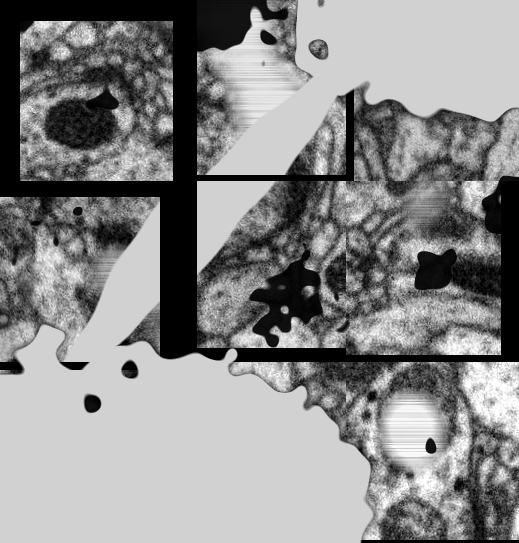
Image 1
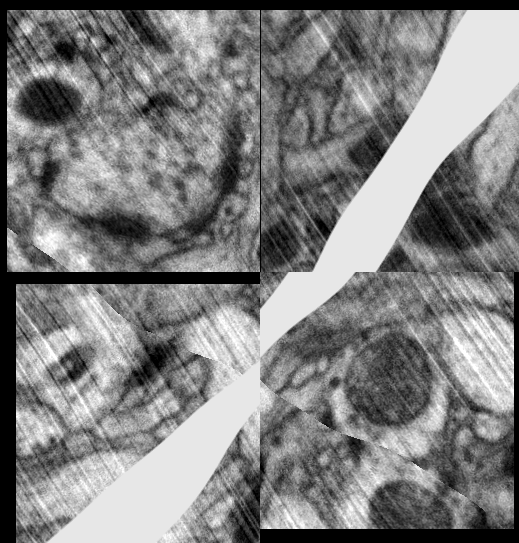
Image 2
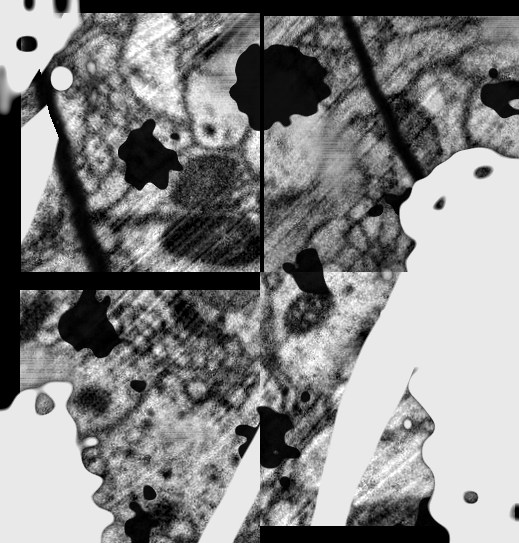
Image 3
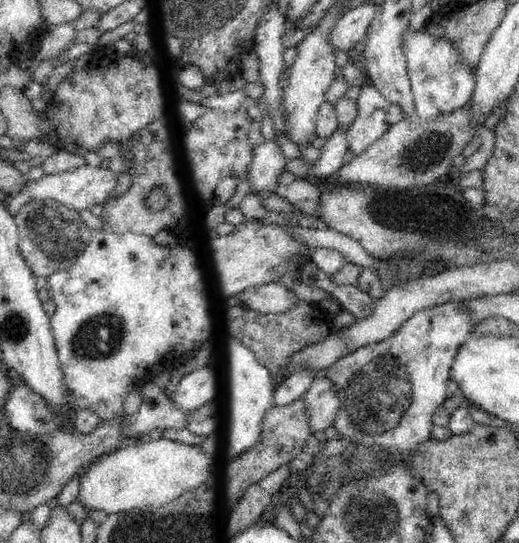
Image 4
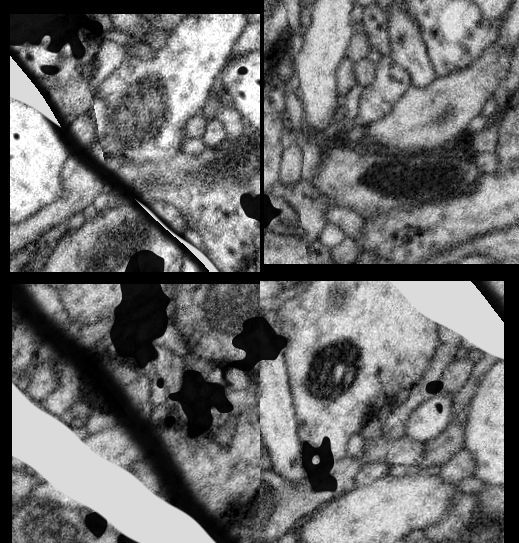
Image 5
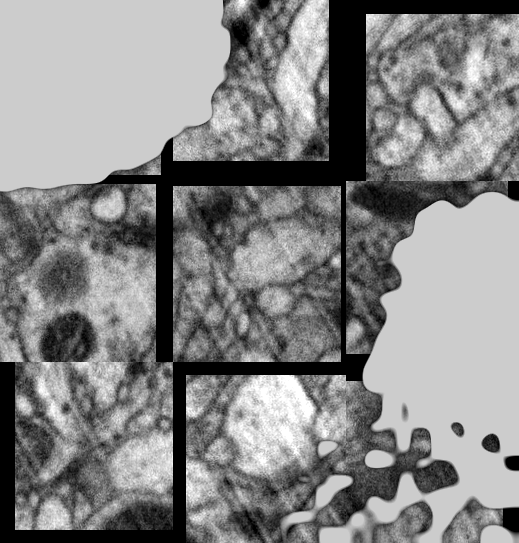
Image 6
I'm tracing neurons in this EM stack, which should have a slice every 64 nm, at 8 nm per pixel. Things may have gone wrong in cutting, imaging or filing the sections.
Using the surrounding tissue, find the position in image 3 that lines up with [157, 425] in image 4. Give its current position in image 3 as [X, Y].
[419, 417]

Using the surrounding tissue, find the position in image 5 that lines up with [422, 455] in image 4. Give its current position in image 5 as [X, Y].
[177, 175]

